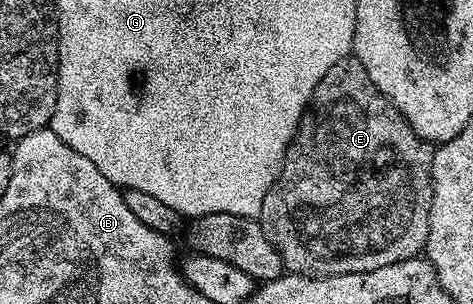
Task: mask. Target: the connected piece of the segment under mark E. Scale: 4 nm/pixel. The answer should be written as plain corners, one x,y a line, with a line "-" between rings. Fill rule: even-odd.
353,56
337,60
337,64
333,64
333,68
329,68
329,72
325,72
325,76
321,76
321,84
317,84
311,102
307,105
307,111
304,112
303,119
299,121
299,131
295,133
295,138
287,148
281,172
273,184
273,188
269,188
257,219
263,226
265,236
269,236
273,248
277,248
283,261
284,271
310,278
328,278
338,274
373,272
373,268
381,268
385,264
397,264
401,260
420,257
424,253
429,236
431,165
434,155
435,150
432,143
419,138
417,132
413,132
409,120
405,120
405,116
401,116
397,107
375,87
373,80
369,80
369,72
365,72
361,60
357,60

